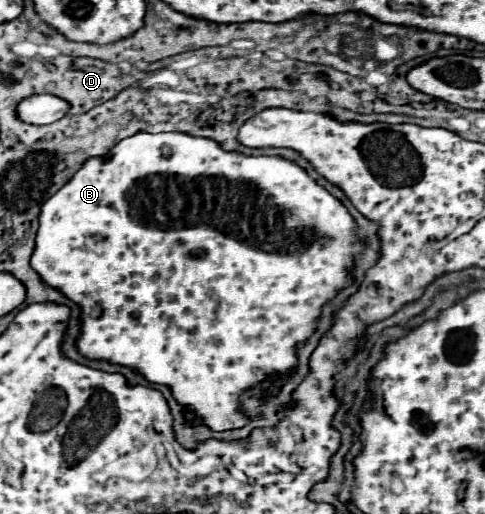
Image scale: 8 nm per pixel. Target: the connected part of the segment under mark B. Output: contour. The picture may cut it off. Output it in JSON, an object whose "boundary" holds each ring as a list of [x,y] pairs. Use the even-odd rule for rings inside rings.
{"boundary":[[[135,133],[135,135],[119,141],[107,155],[87,159],[81,165],[81,169],[51,199],[47,199],[43,203],[41,213],[39,213],[39,231],[37,231],[37,237],[35,237],[35,249],[33,249],[33,255],[31,255],[31,269],[41,277],[41,281],[45,285],[49,285],[53,289],[59,289],[67,299],[71,299],[73,303],[77,303],[81,307],[81,317],[79,317],[81,323],[79,323],[77,349],[79,349],[79,353],[83,357],[93,359],[93,361],[117,363],[117,365],[133,369],[137,375],[145,377],[153,385],[167,385],[171,389],[173,399],[183,407],[183,417],[185,417],[187,423],[201,423],[201,425],[207,425],[211,431],[225,431],[225,429],[245,427],[251,421],[249,415],[241,411],[241,401],[239,401],[245,395],[247,389],[259,387],[263,381],[271,379],[271,385],[261,393],[261,401],[265,401],[267,397],[275,397],[281,391],[281,387],[291,379],[291,375],[297,373],[297,363],[299,363],[297,345],[299,345],[299,341],[309,341],[311,335],[317,331],[317,323],[319,323],[323,305],[329,303],[341,289],[347,289],[347,287],[353,285],[355,257],[361,255],[367,249],[367,243],[359,237],[359,233],[361,233],[361,229],[359,229],[357,221],[353,219],[353,215],[347,211],[347,207],[337,197],[333,197],[325,187],[317,185],[317,181],[311,179],[305,169],[301,169],[297,163],[293,163],[289,159],[283,159],[283,157],[277,157],[277,155],[273,155],[273,157],[267,157],[267,155],[253,157],[253,155],[243,155],[243,153],[235,153],[235,151],[225,151],[225,149],[221,149],[221,145],[215,145],[215,141],[211,141],[207,137],[193,137],[193,135],[187,135],[187,133]],[[317,277],[323,277],[323,291],[321,291],[321,285],[317,287]]]}

